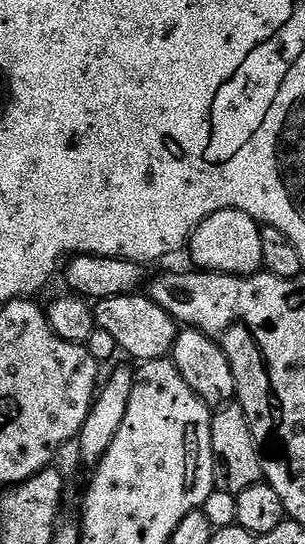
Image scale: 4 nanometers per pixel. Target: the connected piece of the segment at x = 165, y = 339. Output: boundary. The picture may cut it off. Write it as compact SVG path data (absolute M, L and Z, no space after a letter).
M134 293L132 295L116 295L106 299L96 300L93 316L97 322L98 331L111 333L115 337L118 348L125 351L133 359L140 361L161 361L172 352L179 324L172 319L148 294Z

